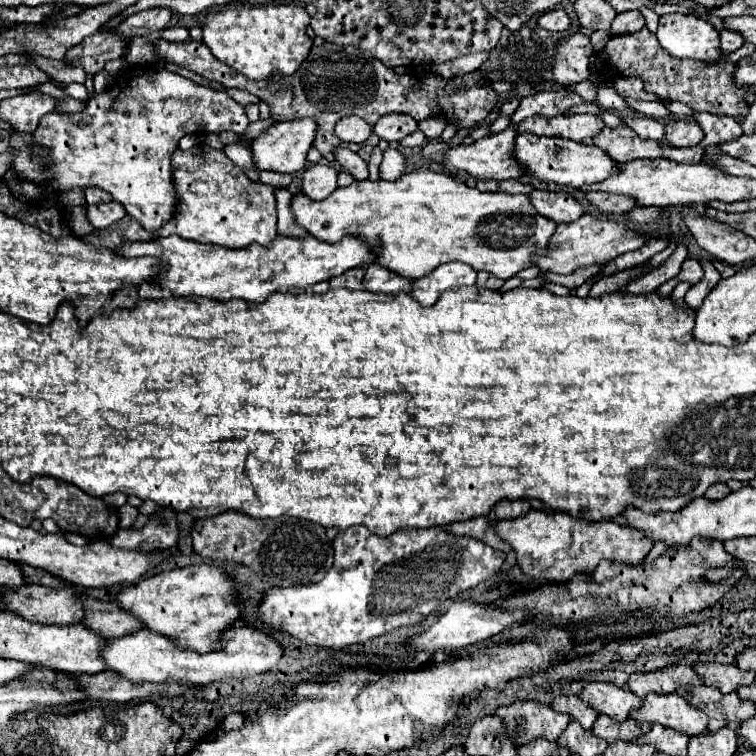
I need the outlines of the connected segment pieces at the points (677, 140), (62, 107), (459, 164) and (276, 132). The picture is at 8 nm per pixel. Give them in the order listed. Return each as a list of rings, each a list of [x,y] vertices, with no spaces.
[[[670,120],[666,124],[666,142],[674,148],[688,148],[696,146],[704,138],[700,126],[690,120]]]
[[[66,96],[62,100],[56,100],[56,110],[66,112],[66,114],[74,114],[74,112],[84,110],[84,102],[80,102],[80,100],[72,98],[72,96]]]
[[[516,120],[500,134],[492,134],[492,136],[486,136],[482,140],[476,140],[472,144],[460,144],[452,150],[448,150],[444,154],[444,164],[448,168],[454,168],[454,170],[460,170],[460,172],[466,172],[468,176],[474,176],[474,178],[486,178],[486,180],[508,180],[508,178],[518,178],[522,174],[522,166],[518,166],[518,162],[514,160],[512,156],[512,150],[514,150],[514,138],[516,138],[516,128],[514,124],[518,124]]]
[[[312,118],[278,122],[278,124],[270,126],[250,146],[258,170],[276,170],[276,172],[288,172],[288,174],[304,170],[306,168],[306,154],[308,154],[308,150],[314,144],[316,130],[318,130],[318,126],[316,126],[316,122]]]

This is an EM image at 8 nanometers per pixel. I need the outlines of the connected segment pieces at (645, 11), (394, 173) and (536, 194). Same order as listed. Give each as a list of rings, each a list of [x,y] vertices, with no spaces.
[[[642,7],[640,9],[640,11],[641,11],[641,13],[643,14],[644,18],[645,18],[646,27],[653,34],[655,34],[656,30],[658,28],[658,21],[659,21],[660,16],[648,7]]]
[[[388,148],[384,152],[384,160],[380,164],[380,178],[398,180],[400,176],[404,176],[404,168],[406,168],[406,158],[396,148]]]
[[[534,190],[528,194],[528,198],[532,206],[538,210],[538,214],[544,214],[544,218],[550,218],[554,224],[574,222],[584,214],[582,206],[564,192]]]

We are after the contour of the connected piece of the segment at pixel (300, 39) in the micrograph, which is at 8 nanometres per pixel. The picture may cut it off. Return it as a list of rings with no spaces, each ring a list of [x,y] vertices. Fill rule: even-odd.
[[[280,4],[280,6],[234,6],[216,14],[210,14],[202,26],[204,44],[210,52],[252,80],[268,80],[274,74],[290,76],[310,54],[312,40],[306,36],[310,16],[304,6]]]

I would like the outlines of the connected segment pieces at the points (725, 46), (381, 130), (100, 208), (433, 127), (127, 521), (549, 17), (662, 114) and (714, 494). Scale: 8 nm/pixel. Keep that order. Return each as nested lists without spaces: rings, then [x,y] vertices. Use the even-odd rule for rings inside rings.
[[[722,30],[722,32],[720,32],[720,46],[722,46],[722,52],[732,54],[732,52],[738,50],[742,44],[744,44],[742,34],[738,34],[738,32],[734,32],[734,30]]]
[[[386,114],[374,126],[374,132],[388,142],[400,142],[414,130],[416,130],[416,122],[406,114]]]
[[[102,202],[102,204],[92,204],[92,206],[86,206],[88,210],[88,218],[90,218],[90,224],[94,228],[108,228],[110,224],[118,222],[120,218],[126,216],[126,210],[122,204],[118,202]]]
[[[432,116],[432,118],[426,118],[426,120],[418,122],[418,128],[426,134],[426,138],[434,140],[434,138],[440,138],[442,130],[446,128],[446,120],[442,116]]]
[[[124,504],[124,506],[118,510],[118,514],[120,514],[120,526],[122,526],[122,528],[130,528],[130,526],[134,524],[134,520],[138,518],[138,508],[134,508],[134,506],[130,506],[130,504]]]
[[[550,10],[538,16],[538,26],[552,32],[564,32],[570,26],[570,18],[564,10]]]
[[[626,100],[634,110],[638,110],[640,114],[654,118],[654,120],[664,120],[664,118],[672,118],[672,112],[662,104],[662,102],[640,102],[640,100]]]
[[[716,482],[714,486],[710,486],[710,490],[706,490],[704,498],[710,498],[710,500],[720,500],[720,498],[724,498],[726,494],[730,494],[730,488],[728,488],[726,484],[722,484],[722,482]]]

